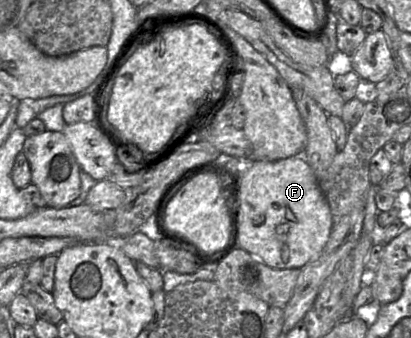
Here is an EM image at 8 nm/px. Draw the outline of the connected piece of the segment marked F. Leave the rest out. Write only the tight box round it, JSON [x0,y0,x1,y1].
[232,155,333,269]

